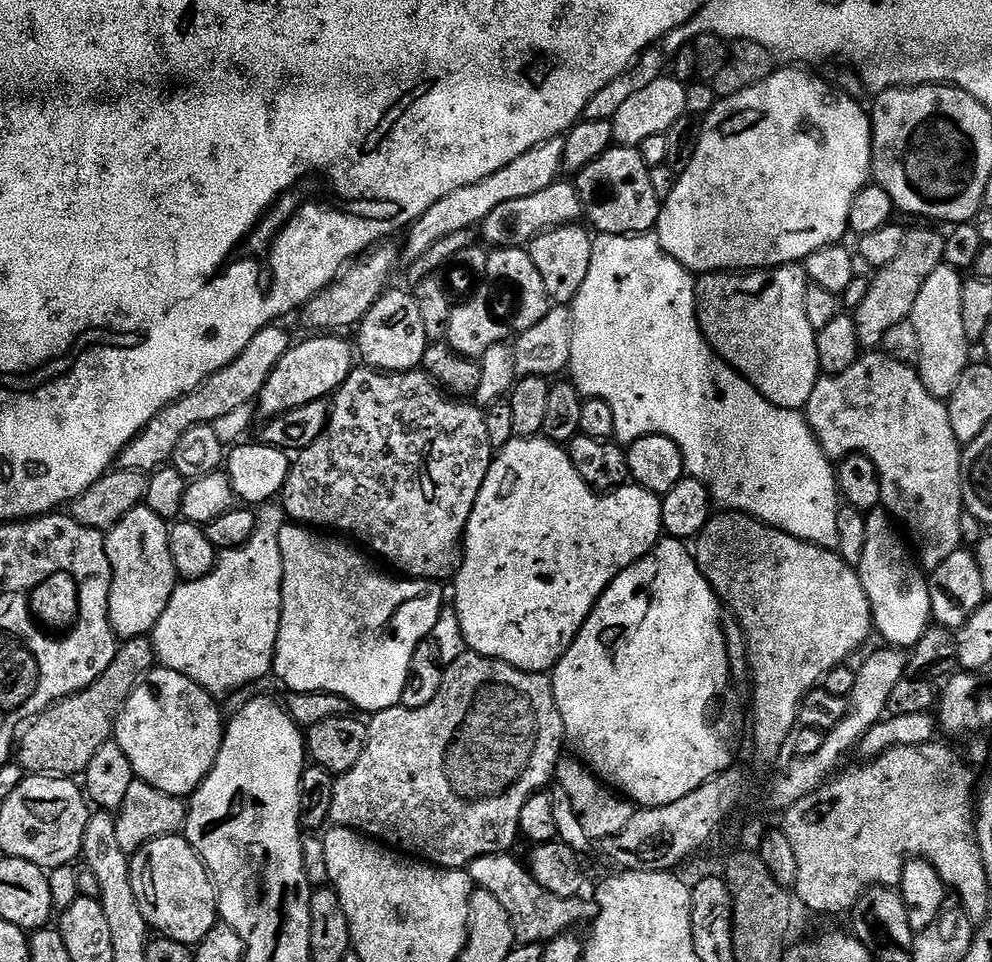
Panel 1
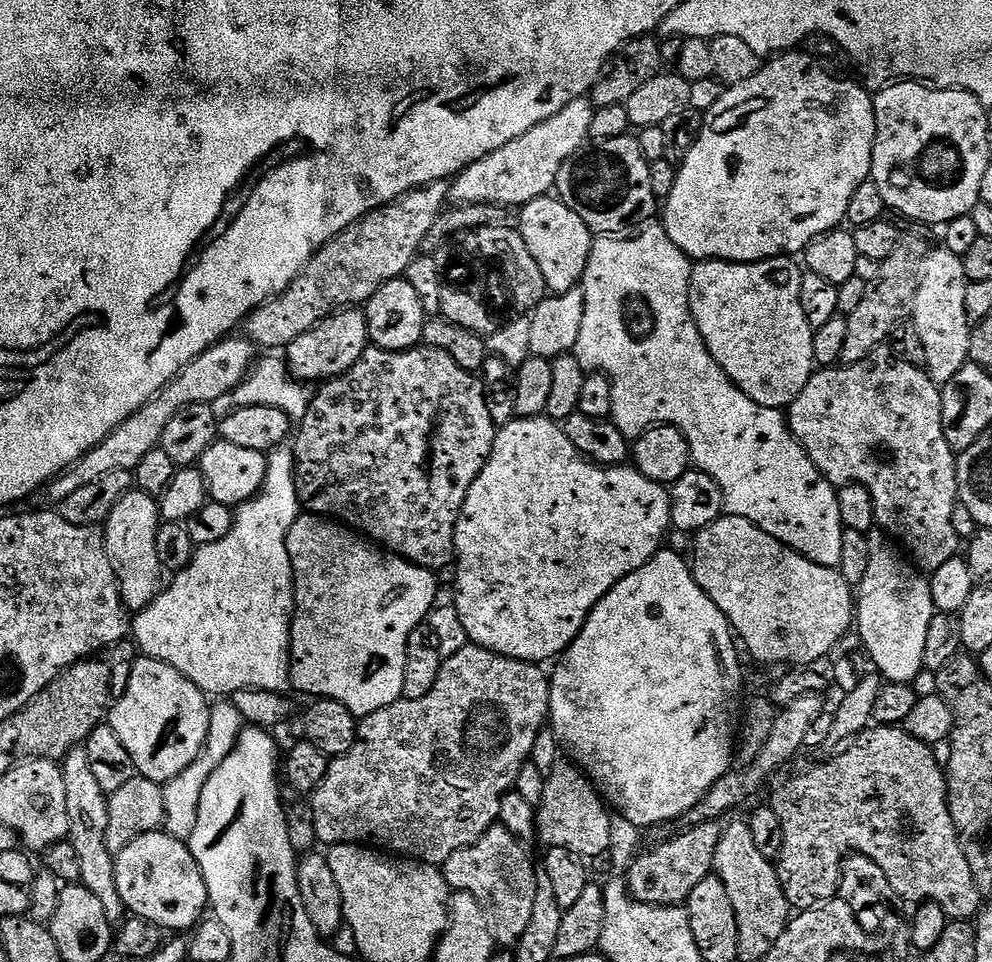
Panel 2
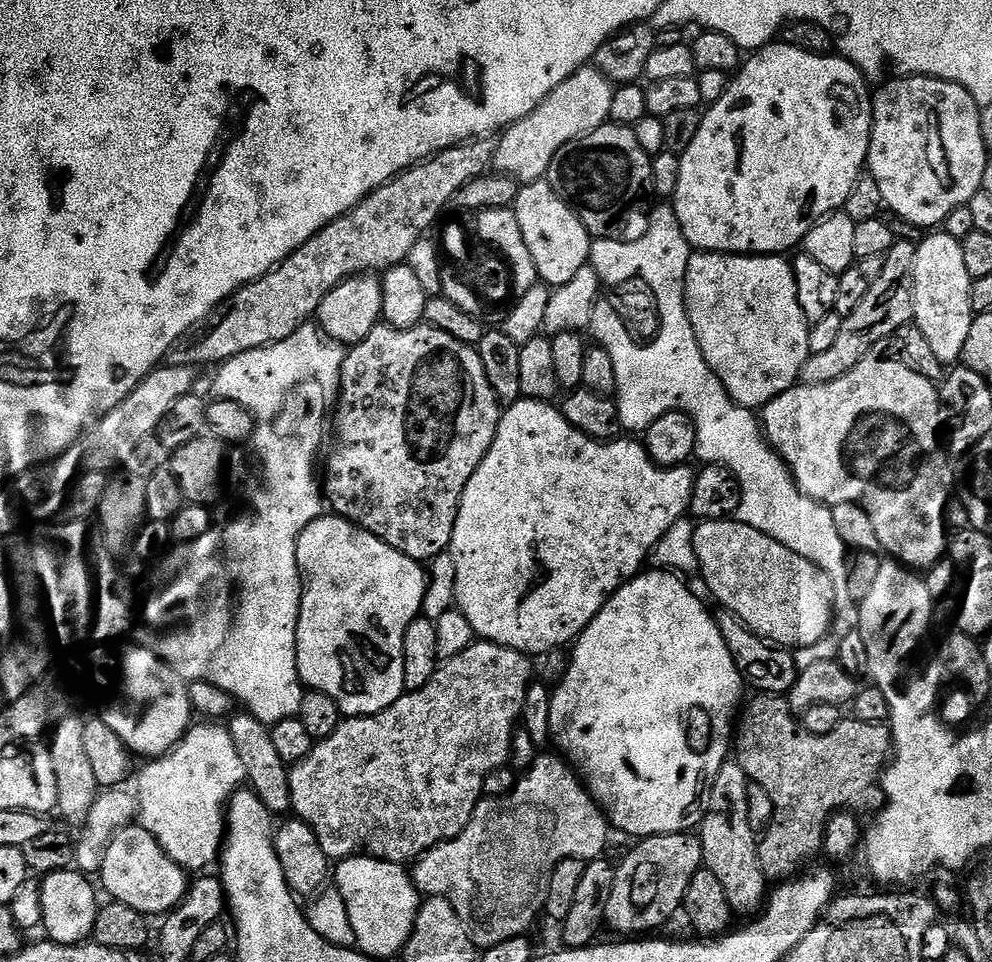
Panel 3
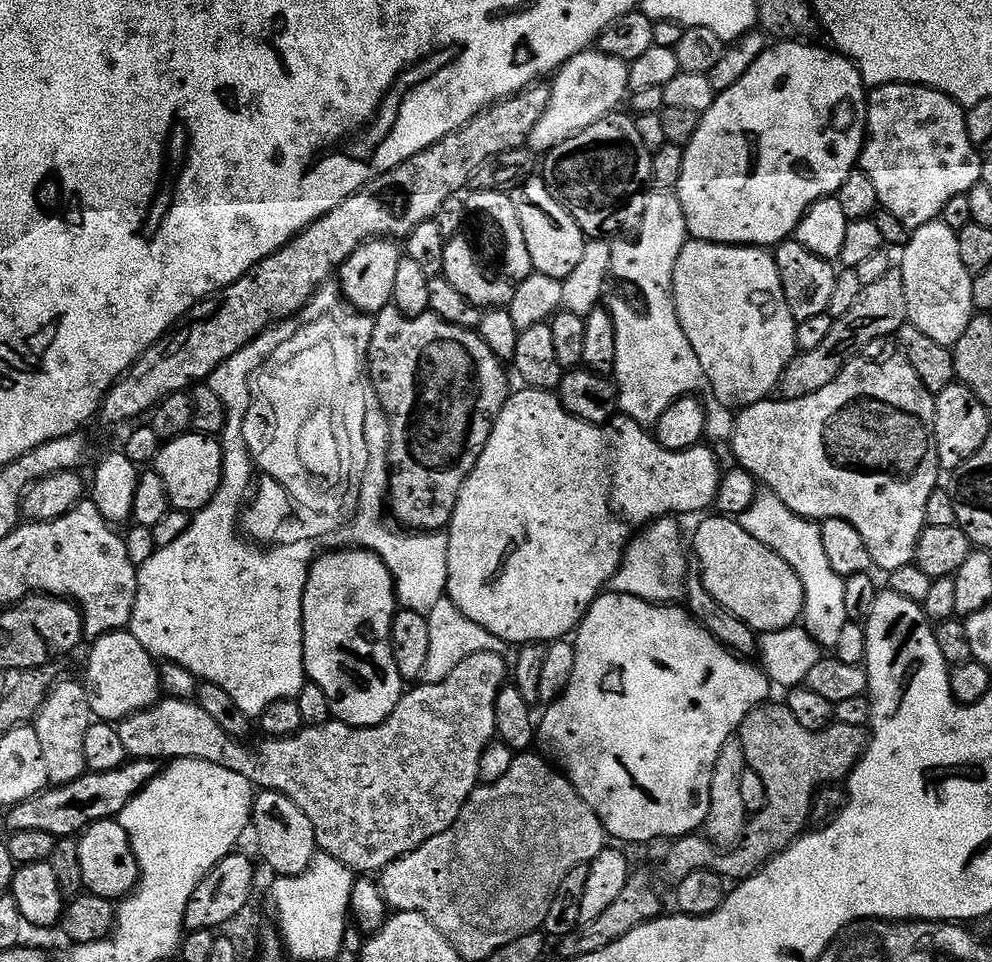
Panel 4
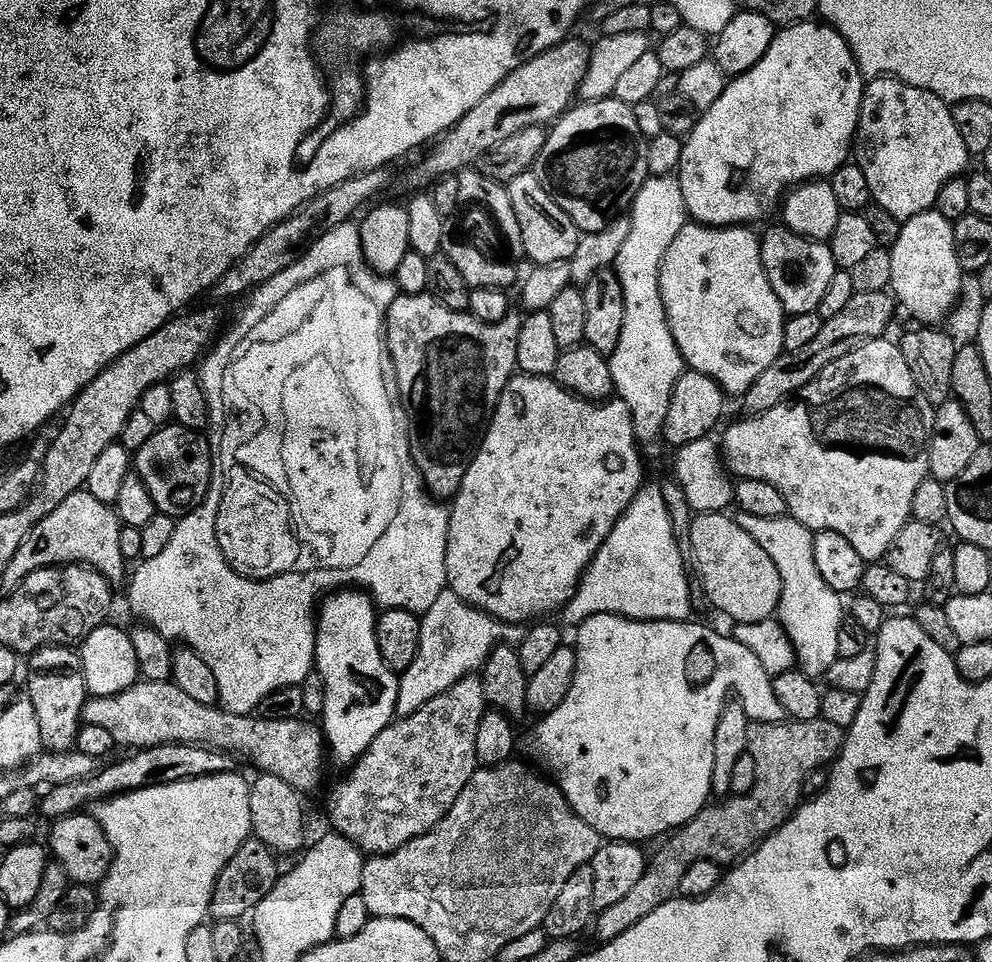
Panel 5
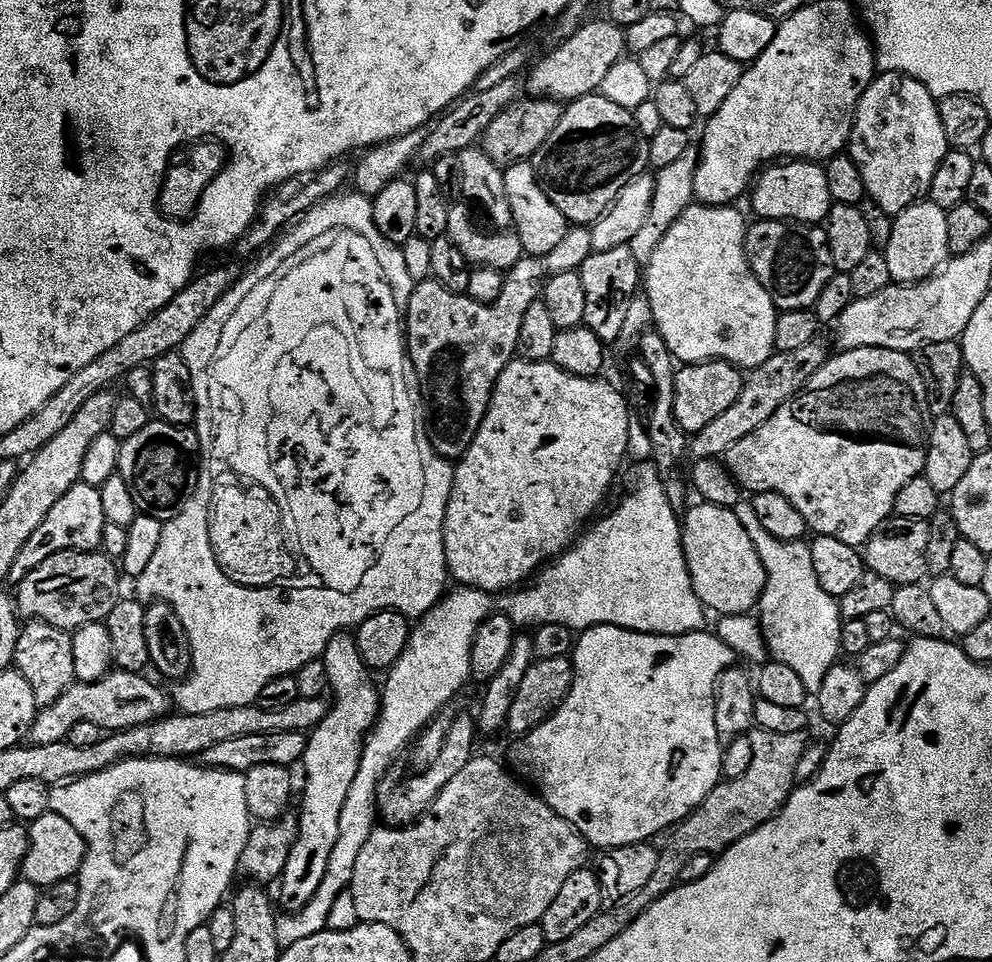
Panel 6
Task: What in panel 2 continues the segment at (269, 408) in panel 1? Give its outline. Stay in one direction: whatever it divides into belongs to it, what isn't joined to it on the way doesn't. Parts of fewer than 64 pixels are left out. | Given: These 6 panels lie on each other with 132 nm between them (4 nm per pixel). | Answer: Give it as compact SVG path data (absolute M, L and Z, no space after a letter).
M341 310L335 312L333 316L328 316L321 320L306 334L294 338L286 349L286 363L288 371L295 381L310 382L327 382L333 376L340 376L346 370L362 358L362 354L370 346L368 338L368 327L363 311L360 310Z

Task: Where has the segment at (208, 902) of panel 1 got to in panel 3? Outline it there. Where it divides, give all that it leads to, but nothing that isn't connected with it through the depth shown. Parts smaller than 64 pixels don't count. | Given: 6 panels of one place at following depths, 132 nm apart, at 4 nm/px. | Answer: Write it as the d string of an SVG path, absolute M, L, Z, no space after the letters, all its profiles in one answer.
M129 826L114 834L108 849L104 851L98 884L112 895L109 897L115 903L125 904L130 906L130 910L138 910L149 918L155 918L179 908L188 895L190 876L182 865L166 854L166 850L162 850L160 843L146 829Z

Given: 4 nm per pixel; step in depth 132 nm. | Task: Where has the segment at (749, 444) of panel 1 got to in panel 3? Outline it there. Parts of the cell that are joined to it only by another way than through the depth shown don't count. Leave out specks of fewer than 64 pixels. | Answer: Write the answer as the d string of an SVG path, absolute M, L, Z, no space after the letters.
M675 207L654 209L648 220L648 229L637 240L616 239L593 239L590 267L598 274L601 285L628 284L631 280L641 280L643 288L627 292L626 300L629 306L598 302L592 311L590 333L592 332L593 338L596 339L593 341L604 348L614 364L614 399L620 415L621 429L628 431L629 428L632 431L629 433L643 434L655 420L662 418L662 414L685 412L696 427L699 459L702 458L704 464L726 466L736 475L740 484L740 505L735 519L741 520L746 526L754 526L754 530L762 530L762 534L774 538L774 542L782 542L786 550L802 554L802 558L823 570L833 585L847 585L850 552L842 538L838 538L831 507L817 504L800 491L784 461L768 447L757 413L733 402L720 379L710 370L698 346L684 305L684 279L688 269L690 245L676 217Z

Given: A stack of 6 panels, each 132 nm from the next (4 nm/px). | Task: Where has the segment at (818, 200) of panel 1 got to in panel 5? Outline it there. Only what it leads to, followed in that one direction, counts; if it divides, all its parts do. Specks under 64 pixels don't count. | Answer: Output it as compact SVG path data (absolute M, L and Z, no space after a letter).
M742 10L733 16L730 25L726 26L726 29L720 32L716 38L712 58L718 62L718 66L722 67L724 73L735 79L729 83L722 98L718 98L718 102L714 102L714 106L710 106L710 110L701 115L698 126L694 126L694 130L684 140L678 179L682 186L682 198L686 198L686 210L695 223L710 228L755 225L755 220L764 220L775 208L777 211L781 207L786 196L786 189L791 190L801 184L808 183L809 180L831 178L842 165L849 163L850 157L853 155L866 81L860 72L860 67L850 50L850 46L833 28L829 28L823 22L789 24L781 27L777 31L780 33L776 37L774 37L774 32L776 32L776 26L765 16Z

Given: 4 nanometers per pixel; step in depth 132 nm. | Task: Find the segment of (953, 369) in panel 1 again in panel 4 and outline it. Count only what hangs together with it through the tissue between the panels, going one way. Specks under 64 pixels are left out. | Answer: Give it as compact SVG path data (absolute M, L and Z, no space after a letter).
M933 222L915 229L912 241L904 248L904 257L898 264L906 286L906 306L911 324L918 326L922 334L934 338L942 346L952 348L958 338L970 326L974 309L972 306L973 273L962 266L958 251L958 238L950 226Z

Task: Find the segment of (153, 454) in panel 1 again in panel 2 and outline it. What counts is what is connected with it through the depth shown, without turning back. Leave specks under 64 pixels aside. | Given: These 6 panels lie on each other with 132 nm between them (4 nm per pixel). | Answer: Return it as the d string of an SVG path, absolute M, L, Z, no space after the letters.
M236 334L231 338L219 340L213 348L208 348L202 354L198 354L198 358L190 361L186 367L168 383L160 393L155 396L150 403L142 406L130 418L126 418L126 422L122 422L122 426L118 426L106 439L98 446L94 446L84 455L81 460L76 461L66 472L61 472L51 484L47 485L46 493L53 500L53 505L58 506L66 498L70 498L70 494L74 494L82 486L87 486L89 482L94 482L97 478L102 478L102 474L110 474L110 470L126 470L135 473L138 462L142 462L142 458L146 458L146 454L150 454L150 450L160 447L160 439L162 438L162 430L166 426L166 422L170 422L170 418L174 418L174 414L178 414L178 410L182 410L191 404L213 404L216 399L222 398L223 395L232 393L240 383L247 378L250 369L258 360L258 349L251 340L243 335Z

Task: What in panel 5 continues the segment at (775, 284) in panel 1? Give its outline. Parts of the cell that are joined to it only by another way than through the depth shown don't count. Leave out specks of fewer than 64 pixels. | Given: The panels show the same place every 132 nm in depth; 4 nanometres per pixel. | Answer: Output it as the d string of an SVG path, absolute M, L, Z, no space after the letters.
M695 222L689 223L688 227L670 242L670 250L666 250L666 258L662 262L662 274L660 275L660 293L662 302L666 306L668 315L668 325L674 334L674 342L678 346L680 353L684 355L684 363L691 371L701 372L710 378L714 378L720 383L721 388L729 397L744 397L750 390L750 386L774 366L774 362L783 356L784 350L784 322L786 313L782 302L778 302L778 294L774 294L774 286L770 286L770 278L766 278L766 270L762 266L762 254L760 253L760 236L752 233L753 229L748 226L733 226L730 228L710 228Z

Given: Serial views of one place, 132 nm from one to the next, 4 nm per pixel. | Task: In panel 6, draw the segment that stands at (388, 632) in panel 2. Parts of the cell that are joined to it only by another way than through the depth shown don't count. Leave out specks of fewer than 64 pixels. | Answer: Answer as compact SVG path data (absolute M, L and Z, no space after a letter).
M351 635L335 636L326 646L322 659L328 675L328 687L334 696L336 692L336 701L331 701L324 721L312 729L304 751L302 769L305 784L298 816L300 829L294 850L290 850L290 862L286 862L284 875L278 881L278 904L288 914L305 908L310 898L318 894L322 878L326 878L330 850L338 842L338 818L342 818L346 794L350 794L354 774L358 774L360 759L364 754L364 741L376 727L382 707L381 689L377 681L376 684L372 681L373 673L364 665L364 659Z

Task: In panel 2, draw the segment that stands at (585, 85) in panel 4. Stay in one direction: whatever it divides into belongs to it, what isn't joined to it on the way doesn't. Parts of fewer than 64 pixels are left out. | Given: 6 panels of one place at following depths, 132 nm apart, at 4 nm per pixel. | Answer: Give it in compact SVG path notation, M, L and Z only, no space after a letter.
M591 99L570 102L570 106L554 114L554 118L522 134L522 138L506 142L506 146L494 150L494 154L486 154L486 158L462 169L459 176L451 181L448 189L449 201L453 205L494 204L516 210L532 200L537 200L539 196L549 195L555 189L562 162L566 162L570 154L589 143L590 122L594 122L596 111L592 107Z

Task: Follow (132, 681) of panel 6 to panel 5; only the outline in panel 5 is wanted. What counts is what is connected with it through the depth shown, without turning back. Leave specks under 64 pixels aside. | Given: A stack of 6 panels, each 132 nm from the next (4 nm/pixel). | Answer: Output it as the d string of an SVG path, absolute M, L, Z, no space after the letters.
M138 682L130 690L117 696L94 696L84 703L84 724L110 730L114 742L124 750L153 748L159 744L197 744L213 748L219 752L229 752L241 761L249 760L257 773L282 778L290 782L302 794L309 794L320 784L320 775L324 772L326 760L326 741L319 723L308 718L299 720L261 720L259 715L242 712L229 712L223 706L203 704L195 698L189 698L184 691L171 682Z

